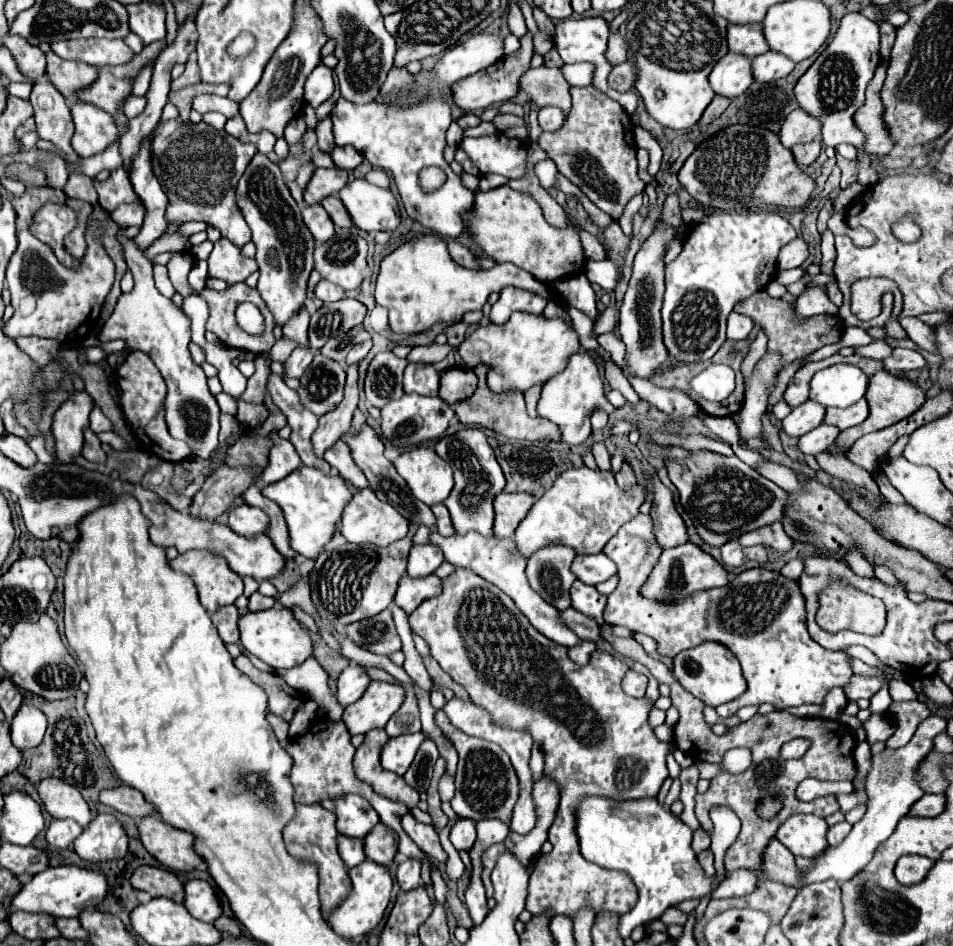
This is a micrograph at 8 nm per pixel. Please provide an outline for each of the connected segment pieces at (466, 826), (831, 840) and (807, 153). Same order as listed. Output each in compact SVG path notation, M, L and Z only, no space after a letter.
M460 820L454 824L450 830L450 842L454 844L456 850L470 850L476 840L476 822L474 820Z
M840 822L840 824L834 824L834 826L830 826L828 828L828 834L826 834L826 840L828 840L828 844L830 846L836 846L836 844L840 844L842 840L844 840L844 836L850 832L850 824L848 822Z
M814 140L814 142L808 142L808 144L798 144L798 146L794 146L794 148L792 148L792 154L794 154L798 166L810 166L810 164L818 158L820 150L822 150L822 144Z

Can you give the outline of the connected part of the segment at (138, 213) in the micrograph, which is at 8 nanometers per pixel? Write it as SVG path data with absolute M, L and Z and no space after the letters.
M120 204L112 212L112 220L118 226L142 226L144 206L142 204Z

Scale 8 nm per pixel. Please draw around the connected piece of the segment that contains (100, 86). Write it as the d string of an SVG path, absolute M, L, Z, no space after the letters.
M158 40L158 44L144 46L144 50L136 54L134 60L130 60L128 64L98 68L98 80L90 88L82 90L80 100L96 104L116 118L118 110L122 110L124 100L130 96L134 76L138 76L142 68L152 66L154 58L164 50L164 46L166 40Z

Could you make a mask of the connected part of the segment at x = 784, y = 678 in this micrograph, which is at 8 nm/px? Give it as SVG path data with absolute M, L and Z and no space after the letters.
M638 514L634 516L632 522L624 524L620 530L634 530L632 534L624 534L618 538L616 548L610 554L610 560L618 566L618 588L608 596L608 604L604 610L604 620L614 626L624 626L632 632L642 632L650 638L656 640L656 652L660 656L670 656L674 658L678 652L694 648L702 642L720 642L728 646L734 656L740 660L744 668L744 678L748 682L748 692L738 696L732 702L726 702L716 708L716 712L726 718L734 716L740 708L750 706L750 704L764 704L770 702L778 710L784 710L788 706L802 706L802 704L822 704L824 696L832 688L844 688L846 680L854 674L850 668L850 656L846 652L830 652L822 648L820 644L814 644L810 640L808 630L806 630L806 608L804 608L804 596L794 580L784 578L778 572L766 570L766 568L752 568L736 574L734 580L730 580L722 588L712 588L712 590L702 590L694 592L680 602L660 602L660 600L646 600L640 596L642 584L648 580L654 564L658 562L662 548L654 540L652 532L652 518L650 514Z

